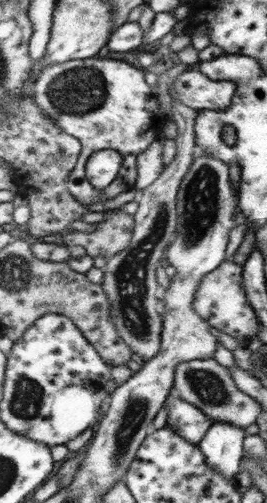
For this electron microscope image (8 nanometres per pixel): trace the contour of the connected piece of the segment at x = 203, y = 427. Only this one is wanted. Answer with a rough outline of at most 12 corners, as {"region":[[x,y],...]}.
{"region":[[175,390],[167,395],[166,428],[195,446],[213,424]]}

